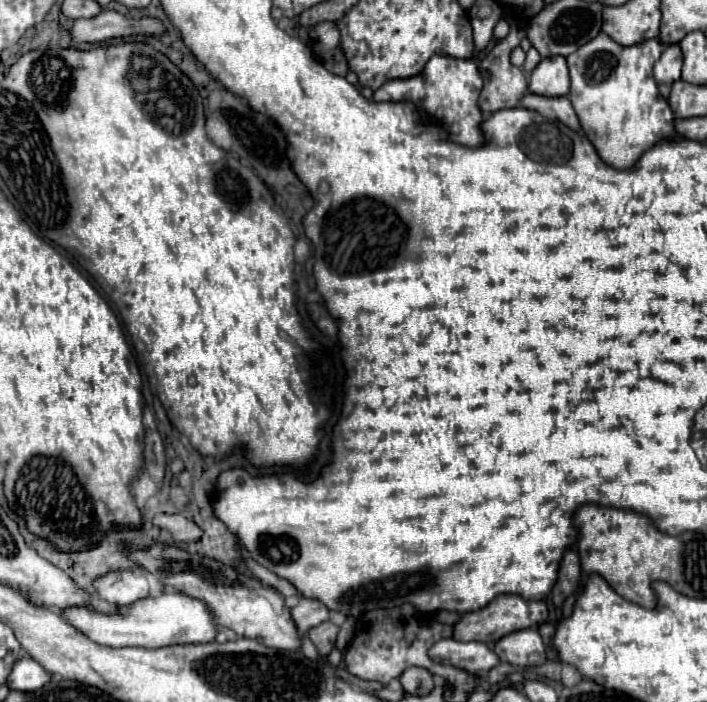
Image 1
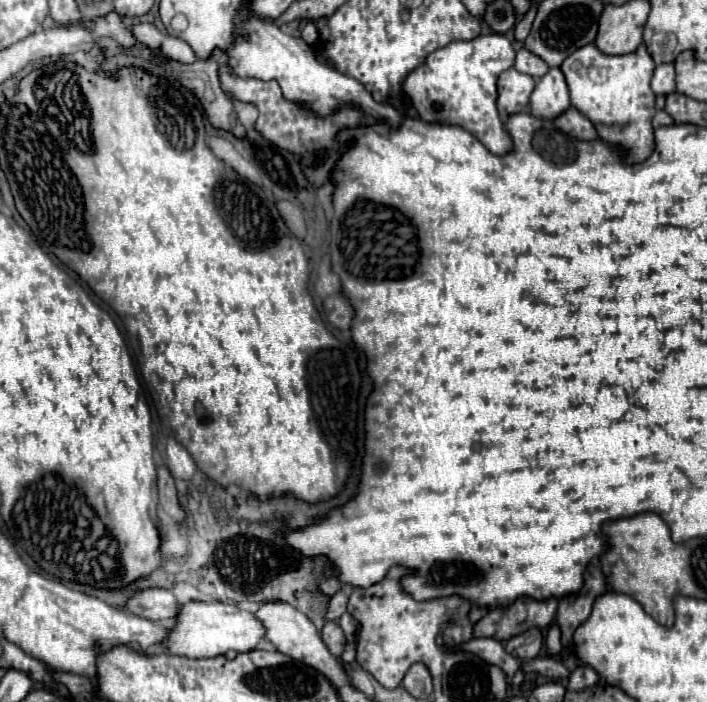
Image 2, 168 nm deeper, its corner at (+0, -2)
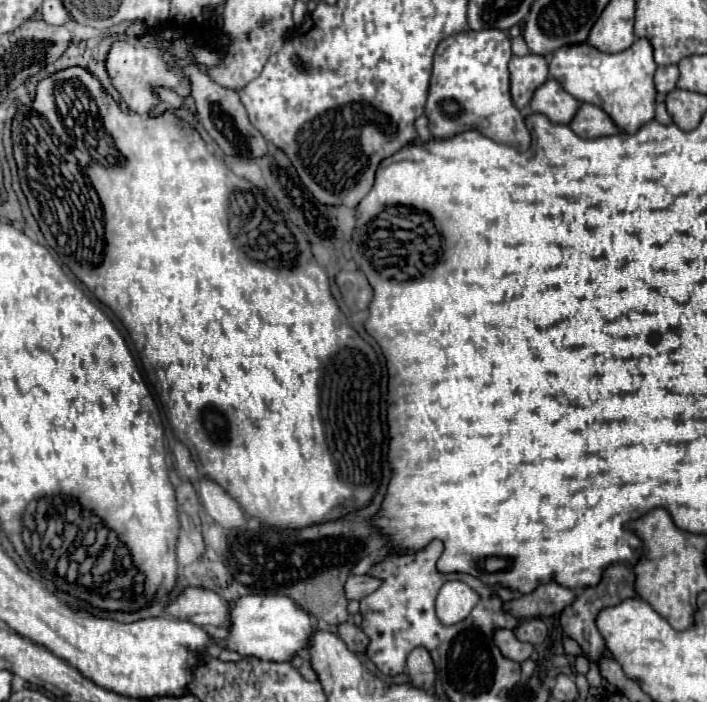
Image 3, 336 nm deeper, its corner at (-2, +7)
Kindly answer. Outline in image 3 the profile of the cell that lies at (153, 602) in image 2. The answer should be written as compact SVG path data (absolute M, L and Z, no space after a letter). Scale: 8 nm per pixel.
M186 587L164 607L164 615L190 621L198 627L228 627L228 603L210 589Z

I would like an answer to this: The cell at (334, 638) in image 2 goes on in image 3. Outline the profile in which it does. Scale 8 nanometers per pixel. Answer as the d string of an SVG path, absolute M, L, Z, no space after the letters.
M352 621L338 625L338 637L346 643L346 647L354 653L362 653L368 645L368 637L362 633L360 627L356 627Z

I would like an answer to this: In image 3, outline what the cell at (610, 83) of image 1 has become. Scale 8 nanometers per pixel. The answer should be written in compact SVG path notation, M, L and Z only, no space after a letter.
M636 39L632 47L620 53L602 53L588 43L576 43L556 49L550 57L550 75L578 101L604 109L624 133L636 133L644 123L654 119L654 71L656 63L648 39Z

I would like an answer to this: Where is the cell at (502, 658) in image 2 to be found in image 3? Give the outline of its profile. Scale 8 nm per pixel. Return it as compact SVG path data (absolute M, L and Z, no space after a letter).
M496 629L492 639L494 639L494 645L502 651L502 655L506 659L516 661L516 663L526 661L532 655L532 651L534 651L534 647L530 643L518 641L510 629Z

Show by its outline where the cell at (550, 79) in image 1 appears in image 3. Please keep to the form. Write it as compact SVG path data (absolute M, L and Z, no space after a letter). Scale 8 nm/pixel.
M548 79L542 87L536 89L530 107L534 113L544 113L548 115L548 119L552 119L552 123L564 123L568 125L574 117L574 113L578 111L580 103L566 93L560 83L556 79Z

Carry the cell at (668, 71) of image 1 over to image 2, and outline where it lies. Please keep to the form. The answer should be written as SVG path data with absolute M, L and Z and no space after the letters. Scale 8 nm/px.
M660 64L660 66L656 66L654 76L652 76L652 92L668 96L670 92L674 92L674 86L676 86L674 64Z

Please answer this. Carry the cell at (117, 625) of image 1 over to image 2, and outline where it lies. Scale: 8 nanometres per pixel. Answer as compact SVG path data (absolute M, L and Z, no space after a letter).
M188 602L182 606L176 626L170 636L164 640L162 648L170 654L186 658L214 658L224 656L228 650L234 652L252 652L264 642L266 628L262 622L248 610L242 610L234 604L224 602Z

